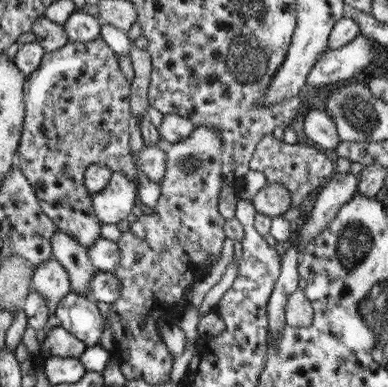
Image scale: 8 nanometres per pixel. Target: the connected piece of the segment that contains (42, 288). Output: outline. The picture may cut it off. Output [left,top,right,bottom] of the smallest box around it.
[31,259,70,316]

